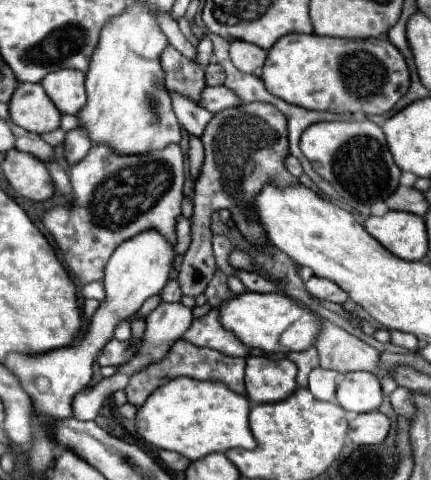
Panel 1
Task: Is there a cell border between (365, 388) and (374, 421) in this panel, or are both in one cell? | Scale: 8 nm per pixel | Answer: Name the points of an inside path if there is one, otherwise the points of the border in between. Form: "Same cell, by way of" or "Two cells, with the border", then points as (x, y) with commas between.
Two cells, with the border (352, 415), (359, 415), (360, 413), (370, 413), (370, 411), (377, 411), (379, 409), (382, 409)

